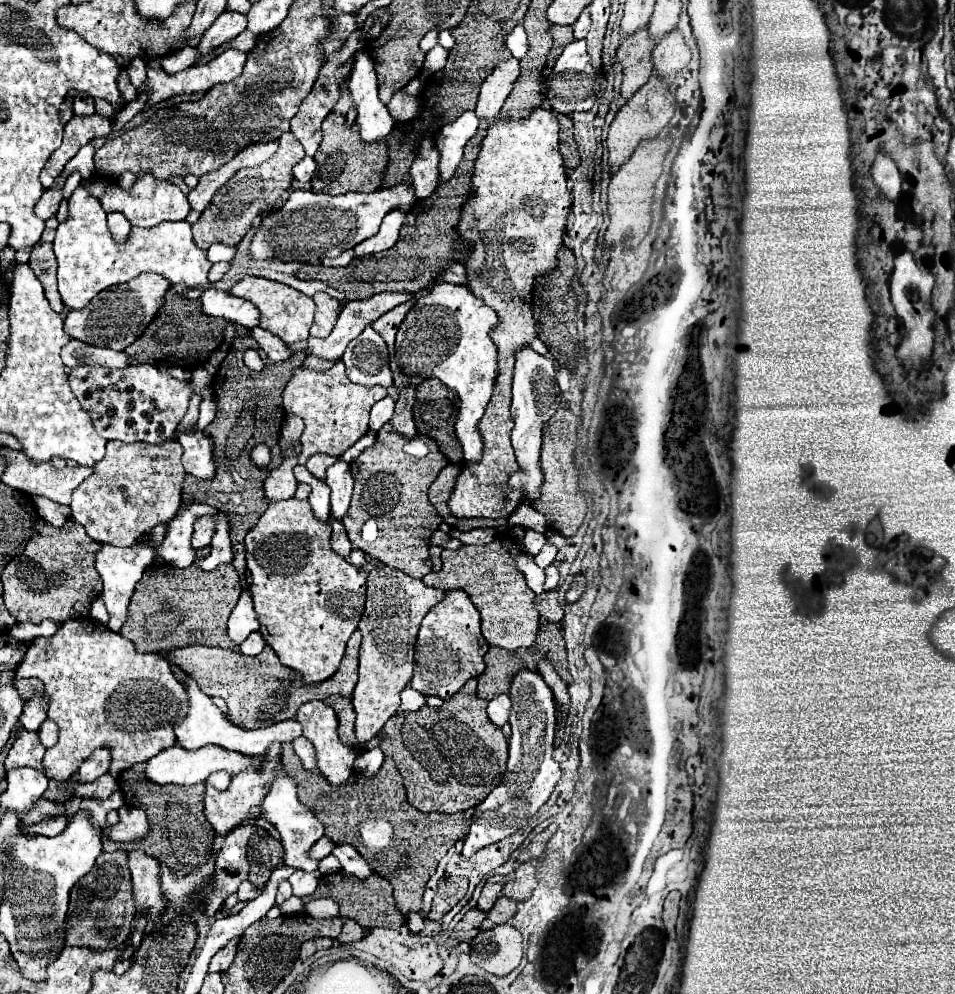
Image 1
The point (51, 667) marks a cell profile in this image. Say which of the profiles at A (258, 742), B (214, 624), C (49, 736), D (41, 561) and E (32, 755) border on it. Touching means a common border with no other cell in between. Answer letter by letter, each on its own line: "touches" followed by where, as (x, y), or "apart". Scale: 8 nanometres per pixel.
A: touches (181, 718)
B: touches (135, 646)
C: touches (58, 731)
D: touches (71, 618)
E: touches (42, 759)

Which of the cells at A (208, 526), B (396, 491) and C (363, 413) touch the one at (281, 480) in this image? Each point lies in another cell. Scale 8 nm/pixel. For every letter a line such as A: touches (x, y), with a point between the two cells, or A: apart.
A: apart
B: apart
C: touches (297, 457)

